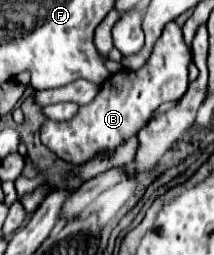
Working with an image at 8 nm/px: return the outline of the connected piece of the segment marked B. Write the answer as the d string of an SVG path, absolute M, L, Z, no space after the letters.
M172 21L164 27L160 39L156 41L150 59L138 71L120 69L106 83L102 83L98 97L80 107L80 111L70 121L46 121L42 125L42 143L52 149L60 159L72 163L90 161L96 153L112 151L128 137L136 135L146 123L150 113L166 101L178 101L188 89L188 63L190 51L182 39L182 29Z

